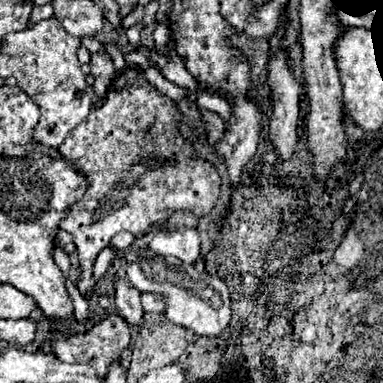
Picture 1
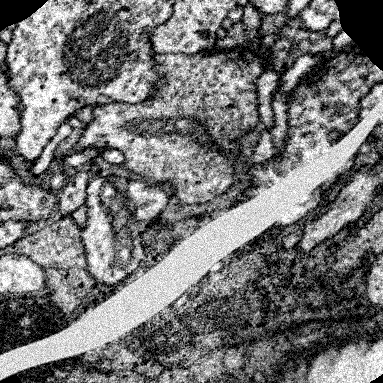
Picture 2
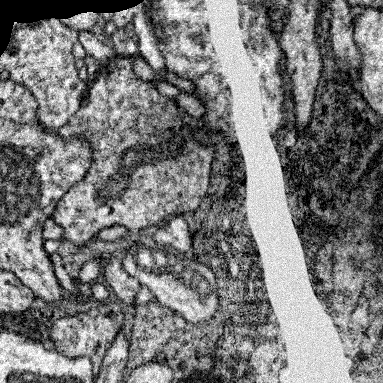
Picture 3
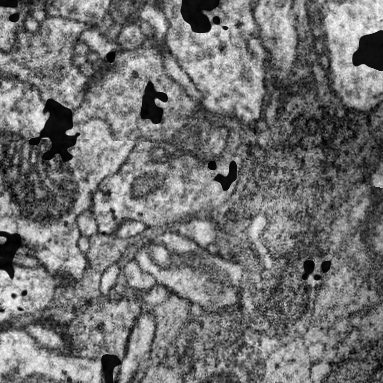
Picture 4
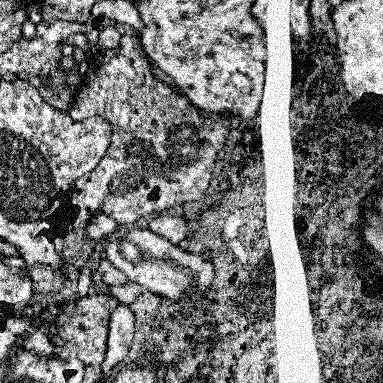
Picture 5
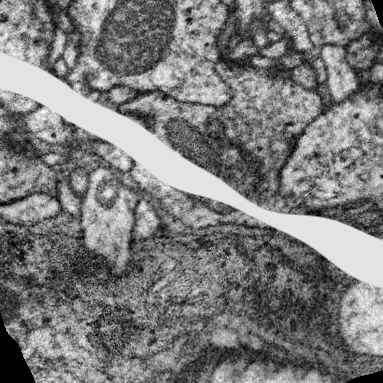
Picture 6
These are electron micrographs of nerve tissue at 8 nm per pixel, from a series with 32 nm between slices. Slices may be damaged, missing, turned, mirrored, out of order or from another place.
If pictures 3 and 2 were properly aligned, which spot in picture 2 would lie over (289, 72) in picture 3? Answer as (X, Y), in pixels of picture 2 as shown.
(342, 193)

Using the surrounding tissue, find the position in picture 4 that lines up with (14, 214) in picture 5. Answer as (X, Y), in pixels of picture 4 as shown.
(37, 215)

